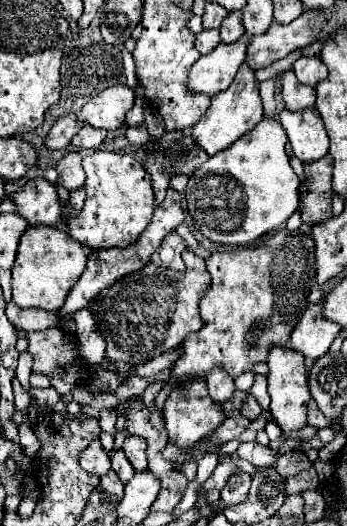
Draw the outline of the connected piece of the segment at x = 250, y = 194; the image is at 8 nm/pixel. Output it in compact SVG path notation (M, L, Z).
M263 118L251 132L247 132L235 144L231 144L231 148L217 152L203 166L195 170L185 190L187 210L205 238L229 246L251 244L263 234L281 228L287 222L287 218L299 208L299 176L289 166L285 144L287 144L287 134L283 126L275 118L269 120Z

